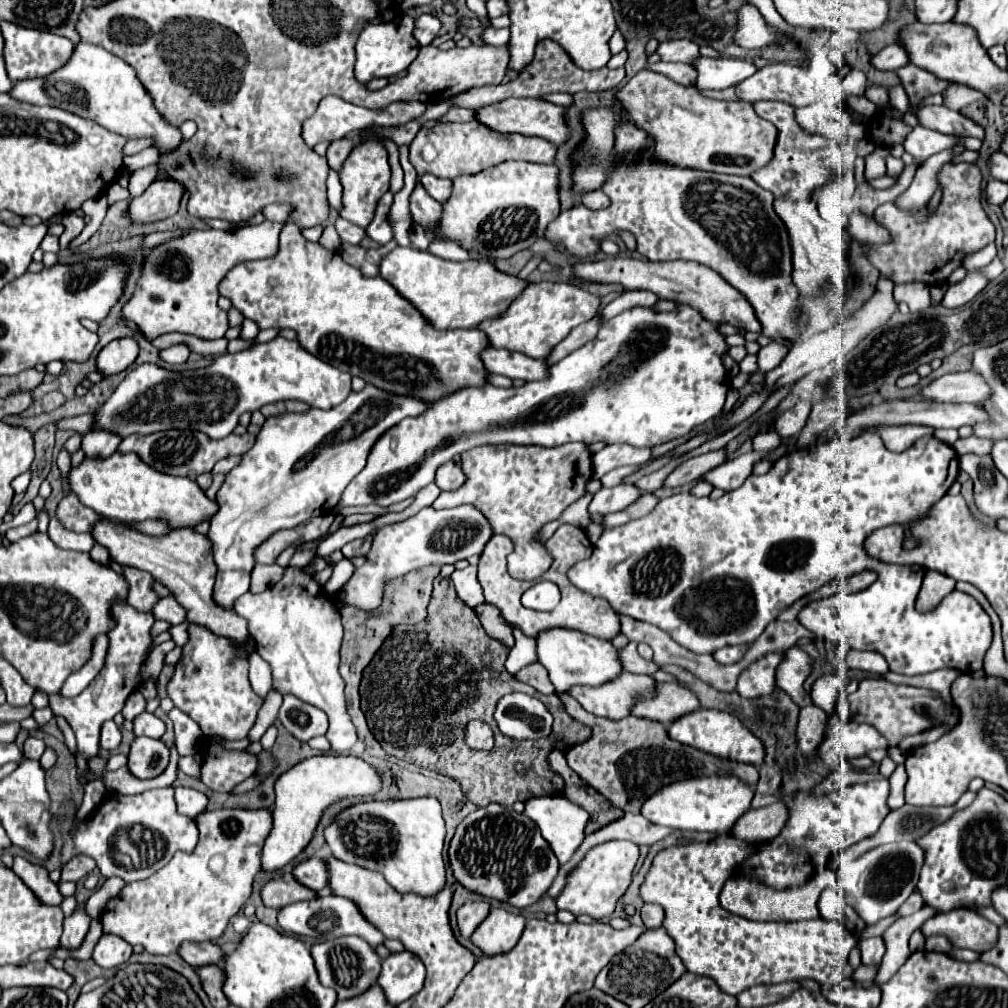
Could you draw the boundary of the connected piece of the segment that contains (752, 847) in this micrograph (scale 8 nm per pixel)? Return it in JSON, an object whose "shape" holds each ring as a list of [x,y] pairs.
{"shape":[[[718,836],[708,844],[686,844],[662,850],[640,888],[644,902],[656,902],[664,908],[664,928],[668,936],[672,936],[676,944],[676,954],[682,958],[688,972],[696,972],[702,976],[710,976],[716,980],[722,992],[736,996],[746,988],[758,984],[778,984],[800,978],[812,978],[816,982],[842,982],[852,976],[852,968],[848,964],[850,950],[856,946],[858,938],[844,928],[838,920],[800,920],[800,922],[750,922],[745,918],[732,916],[724,912],[718,904],[718,894],[724,882],[730,878],[730,872],[738,868],[742,858],[748,858],[756,852],[756,844],[746,840],[738,840],[734,836]]]}

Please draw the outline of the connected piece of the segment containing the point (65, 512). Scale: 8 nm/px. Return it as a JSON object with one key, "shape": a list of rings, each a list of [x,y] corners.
{"shape":[[[72,494],[62,498],[62,502],[58,504],[56,518],[66,530],[72,532],[90,532],[92,526],[100,520],[90,508],[84,508]]]}

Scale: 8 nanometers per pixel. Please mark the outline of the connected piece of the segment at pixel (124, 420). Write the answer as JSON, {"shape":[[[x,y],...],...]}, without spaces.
{"shape":[[[274,338],[238,354],[218,356],[212,366],[184,374],[142,364],[128,372],[110,400],[98,410],[94,428],[108,428],[122,438],[134,432],[152,434],[172,428],[190,428],[210,438],[224,438],[238,426],[240,414],[254,412],[270,402],[302,400],[308,406],[330,410],[350,394],[350,378],[348,372],[332,368],[300,348],[296,340]]]}

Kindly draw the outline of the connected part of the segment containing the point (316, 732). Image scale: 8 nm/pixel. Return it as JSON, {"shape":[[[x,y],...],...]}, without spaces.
{"shape":[[[284,696],[278,720],[292,736],[296,736],[302,742],[308,742],[314,736],[324,736],[328,730],[326,714],[294,696]]]}

